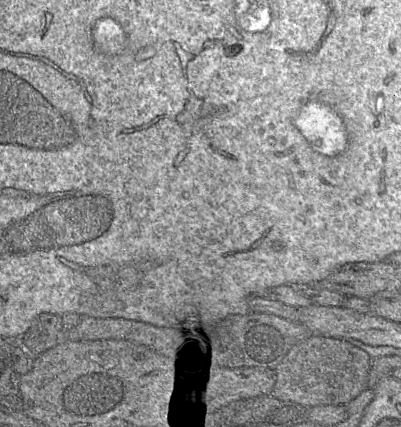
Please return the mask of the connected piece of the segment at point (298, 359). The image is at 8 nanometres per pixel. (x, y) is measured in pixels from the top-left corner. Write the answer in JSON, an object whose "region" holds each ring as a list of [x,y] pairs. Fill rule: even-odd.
{"region":[[[311,335],[294,345],[275,367],[276,380],[270,395],[308,408],[318,405],[347,405],[368,388],[372,360],[365,351],[353,346],[345,339]]]}

